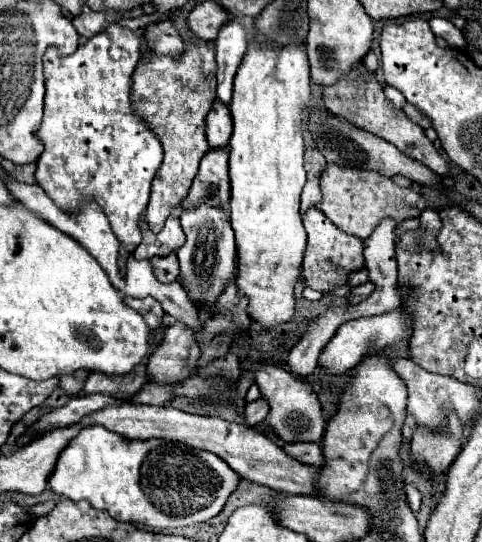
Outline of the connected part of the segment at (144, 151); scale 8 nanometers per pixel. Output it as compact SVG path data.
M107 23L107 27L93 35L87 43L79 45L73 55L61 55L59 47L51 45L43 55L45 67L45 115L37 129L37 139L43 143L43 153L37 159L35 179L49 193L49 197L63 211L77 211L81 199L95 197L103 205L105 215L113 227L113 233L121 241L121 269L127 255L141 243L139 219L149 201L151 181L163 161L163 147L155 131L133 111L133 71L141 57L141 37L119 23Z

